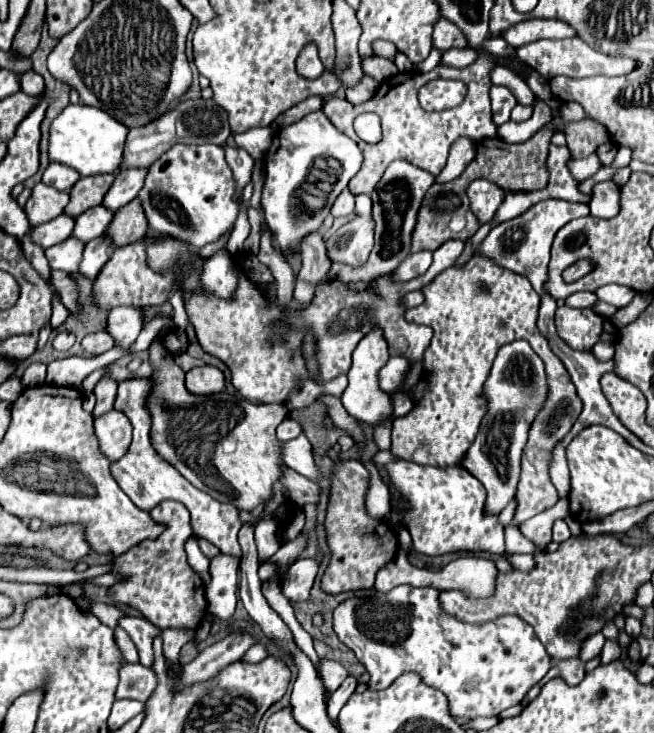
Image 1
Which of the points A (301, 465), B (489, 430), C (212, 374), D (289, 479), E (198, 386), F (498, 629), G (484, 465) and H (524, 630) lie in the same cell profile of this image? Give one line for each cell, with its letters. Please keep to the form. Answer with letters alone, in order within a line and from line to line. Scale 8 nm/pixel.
A
B G
C E
D
F H

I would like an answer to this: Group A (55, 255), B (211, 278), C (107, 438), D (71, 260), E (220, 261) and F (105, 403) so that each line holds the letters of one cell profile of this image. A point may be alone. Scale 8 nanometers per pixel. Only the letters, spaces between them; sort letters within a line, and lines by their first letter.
A D
B E
C
F

